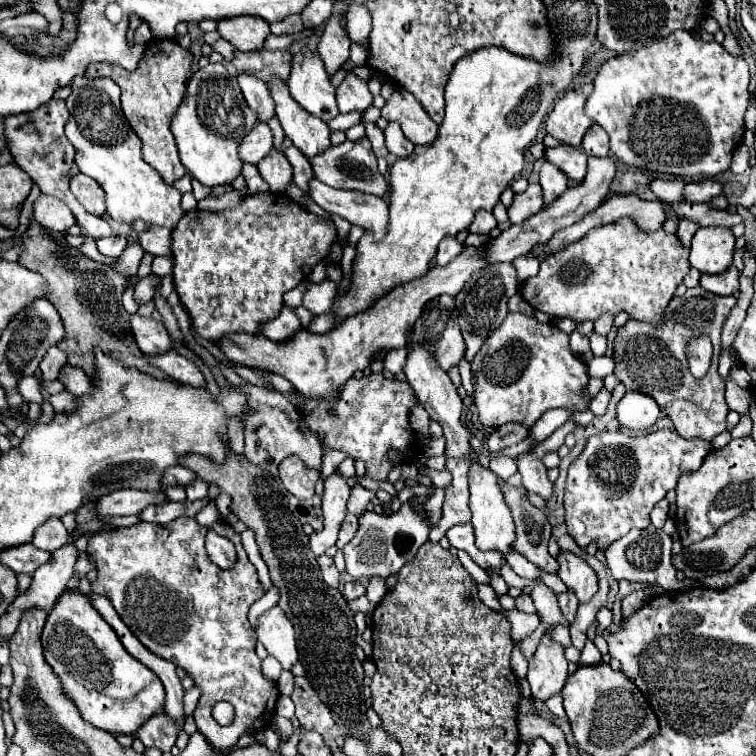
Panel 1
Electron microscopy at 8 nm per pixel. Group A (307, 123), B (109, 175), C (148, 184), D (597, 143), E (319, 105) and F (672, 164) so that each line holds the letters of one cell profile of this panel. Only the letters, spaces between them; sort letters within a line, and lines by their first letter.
A
B C
D
E
F

